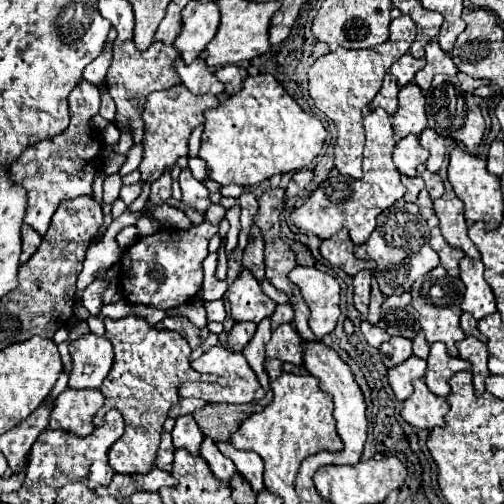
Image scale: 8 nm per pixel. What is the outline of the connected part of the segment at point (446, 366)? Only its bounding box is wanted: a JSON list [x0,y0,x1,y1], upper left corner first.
[424,343,470,397]

